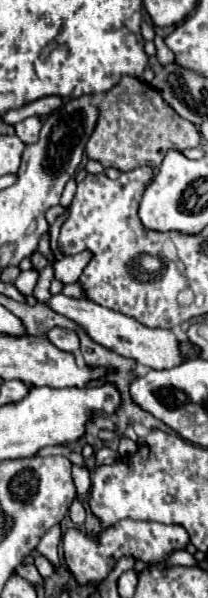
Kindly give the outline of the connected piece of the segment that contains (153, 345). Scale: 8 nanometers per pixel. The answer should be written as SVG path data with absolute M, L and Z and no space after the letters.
M55 294L45 302L53 312L73 320L77 326L81 326L87 336L105 346L111 352L117 352L123 358L133 358L137 364L143 364L145 368L173 368L173 364L181 364L183 356L179 350L179 340L171 330L161 330L161 328L145 328L143 324L139 324L137 320L115 312L111 308L99 306L93 300L87 298L69 298L63 294Z

